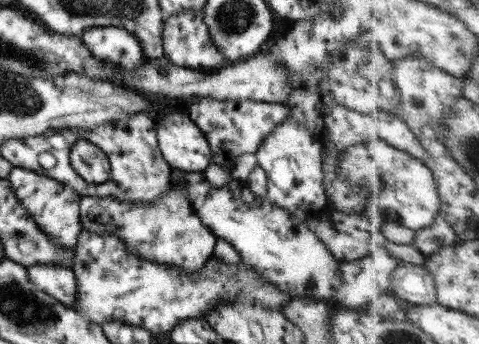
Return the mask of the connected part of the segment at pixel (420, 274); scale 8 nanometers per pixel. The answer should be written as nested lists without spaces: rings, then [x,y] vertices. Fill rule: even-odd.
[[[403,262],[393,272],[392,281],[391,291],[408,305],[440,303],[437,279],[424,264]]]

